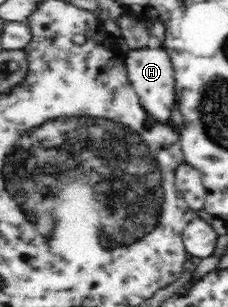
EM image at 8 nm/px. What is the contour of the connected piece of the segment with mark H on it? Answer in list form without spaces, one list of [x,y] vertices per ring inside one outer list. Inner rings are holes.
[[[161,46],[134,49],[126,54],[125,62],[128,79],[133,85],[136,96],[139,97],[141,107],[145,112],[149,112],[148,115],[153,121],[167,124],[176,98],[174,70],[168,53]]]

